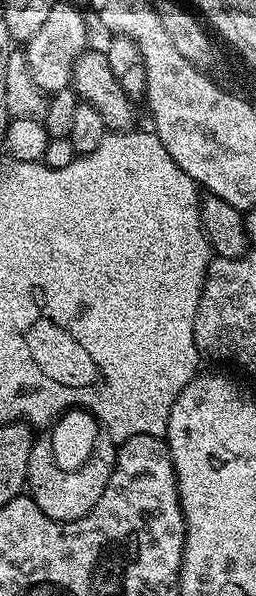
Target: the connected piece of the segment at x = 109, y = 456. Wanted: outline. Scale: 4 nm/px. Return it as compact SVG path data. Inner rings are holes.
M48 431L37 434L32 452L28 457L28 477L26 478L28 493L43 510L44 515L53 520L72 521L86 516L93 505L100 499L104 488L111 480L118 456L118 443L105 431L99 432L92 454L80 469L68 471L60 469L52 456L51 435Z

